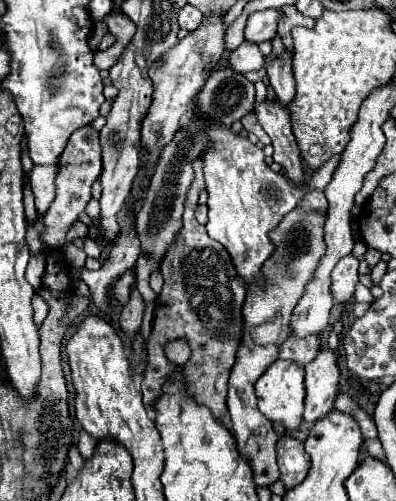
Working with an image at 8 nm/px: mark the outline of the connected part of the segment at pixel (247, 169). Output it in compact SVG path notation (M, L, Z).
M210 126L210 148L202 154L204 180L208 190L208 236L220 242L236 268L236 274L250 284L264 284L262 266L270 254L274 254L274 242L270 242L270 230L288 214L302 198L302 190L296 188L284 174L274 172L264 162L260 146L248 138L232 134L228 128Z

